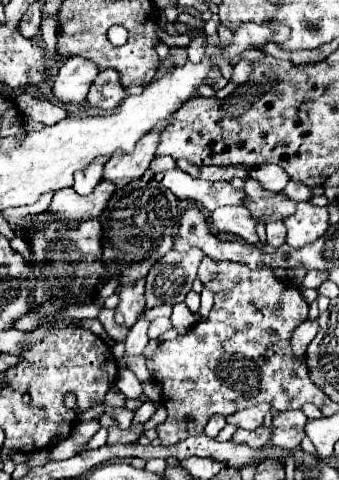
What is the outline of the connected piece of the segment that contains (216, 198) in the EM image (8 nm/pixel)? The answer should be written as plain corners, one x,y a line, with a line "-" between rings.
180,169
160,171
156,173
156,181
170,189
178,199
200,203
206,211
214,211
222,205
240,205
244,199
244,193
226,181
200,181

